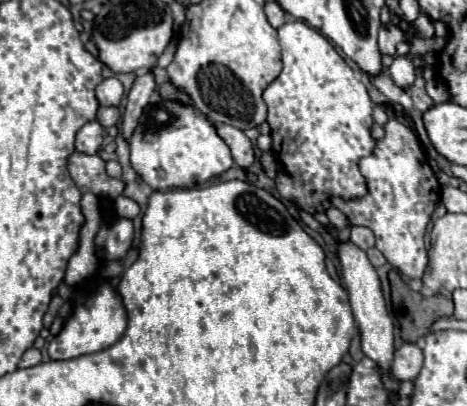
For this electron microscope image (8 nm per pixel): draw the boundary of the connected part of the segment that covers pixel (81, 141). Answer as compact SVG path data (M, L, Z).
M88 121L76 135L76 151L94 155L104 143L104 127L98 121Z

